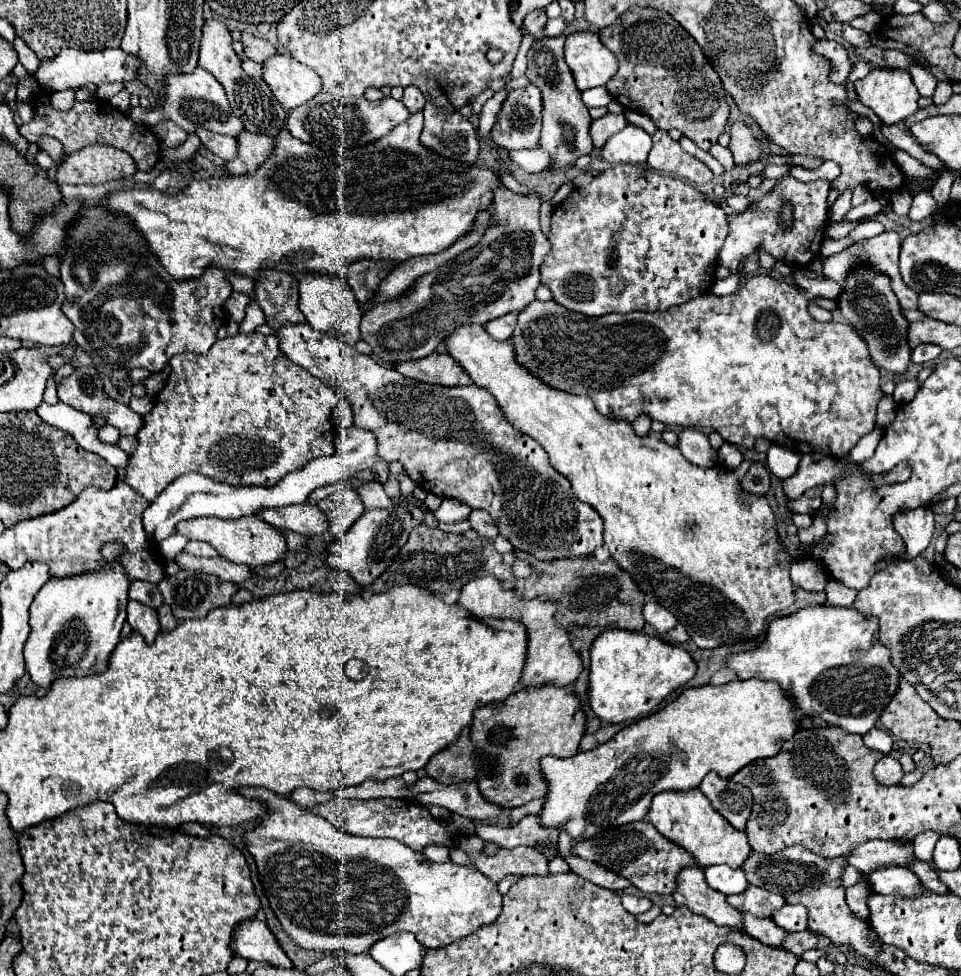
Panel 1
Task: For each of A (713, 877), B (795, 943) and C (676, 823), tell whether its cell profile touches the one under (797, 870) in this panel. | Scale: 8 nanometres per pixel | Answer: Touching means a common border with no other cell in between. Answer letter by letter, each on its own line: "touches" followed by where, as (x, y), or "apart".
A: touches (745, 875)
B: touches (814, 932)
C: touches (745, 859)

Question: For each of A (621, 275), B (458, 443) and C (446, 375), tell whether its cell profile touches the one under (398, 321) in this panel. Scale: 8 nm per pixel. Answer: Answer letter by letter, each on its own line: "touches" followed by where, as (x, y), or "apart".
A: touches (544, 258)
B: touches (380, 362)
C: touches (413, 359)

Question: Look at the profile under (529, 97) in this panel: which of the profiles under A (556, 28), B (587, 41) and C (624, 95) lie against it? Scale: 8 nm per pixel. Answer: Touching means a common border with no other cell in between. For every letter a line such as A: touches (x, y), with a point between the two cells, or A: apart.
A: apart
B: apart
C: apart

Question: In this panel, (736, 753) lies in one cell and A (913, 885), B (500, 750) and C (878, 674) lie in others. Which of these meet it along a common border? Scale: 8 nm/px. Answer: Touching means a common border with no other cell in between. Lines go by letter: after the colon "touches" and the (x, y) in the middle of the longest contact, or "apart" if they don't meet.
A: apart
B: touches (541, 769)
C: touches (780, 687)

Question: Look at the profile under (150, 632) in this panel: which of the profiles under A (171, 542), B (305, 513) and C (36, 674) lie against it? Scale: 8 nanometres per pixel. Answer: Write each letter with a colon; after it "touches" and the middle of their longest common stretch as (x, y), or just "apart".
A: apart
B: apart
C: touches (126, 610)

